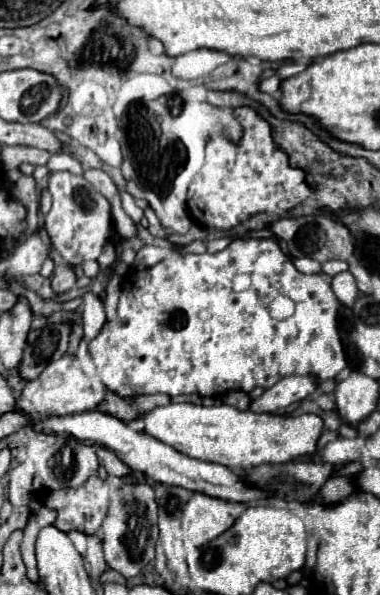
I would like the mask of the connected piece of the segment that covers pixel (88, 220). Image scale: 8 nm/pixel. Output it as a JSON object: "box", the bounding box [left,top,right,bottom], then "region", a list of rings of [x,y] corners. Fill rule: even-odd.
{"box":[45,171,113,265],"region":[[[53,171],[49,175],[49,193],[53,195],[53,207],[45,215],[45,229],[49,231],[51,245],[71,265],[81,265],[81,261],[97,259],[105,243],[113,237],[109,201],[99,195],[93,185],[87,183],[81,175],[73,175],[67,171]]]}

